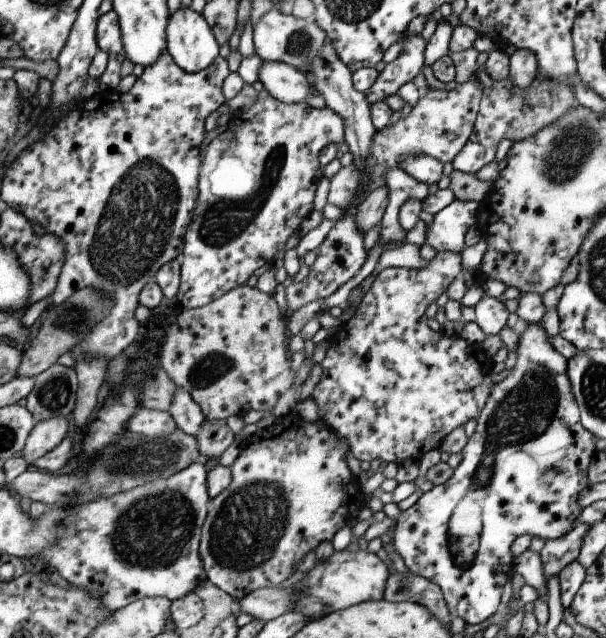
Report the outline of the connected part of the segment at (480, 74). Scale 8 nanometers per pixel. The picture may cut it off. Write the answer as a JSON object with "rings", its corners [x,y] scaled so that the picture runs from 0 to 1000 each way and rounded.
{"rings":[[[799,102],[784,107],[782,119],[795,133],[790,171],[772,219],[744,251],[746,263],[764,271],[781,274],[790,263],[804,259],[815,248],[822,223],[832,219],[848,223],[876,215],[884,205],[896,202],[896,197],[921,190],[949,161],[949,138],[944,133],[908,125],[901,118],[891,116],[884,138],[871,135],[863,139],[851,138],[840,119],[812,125]]]}

